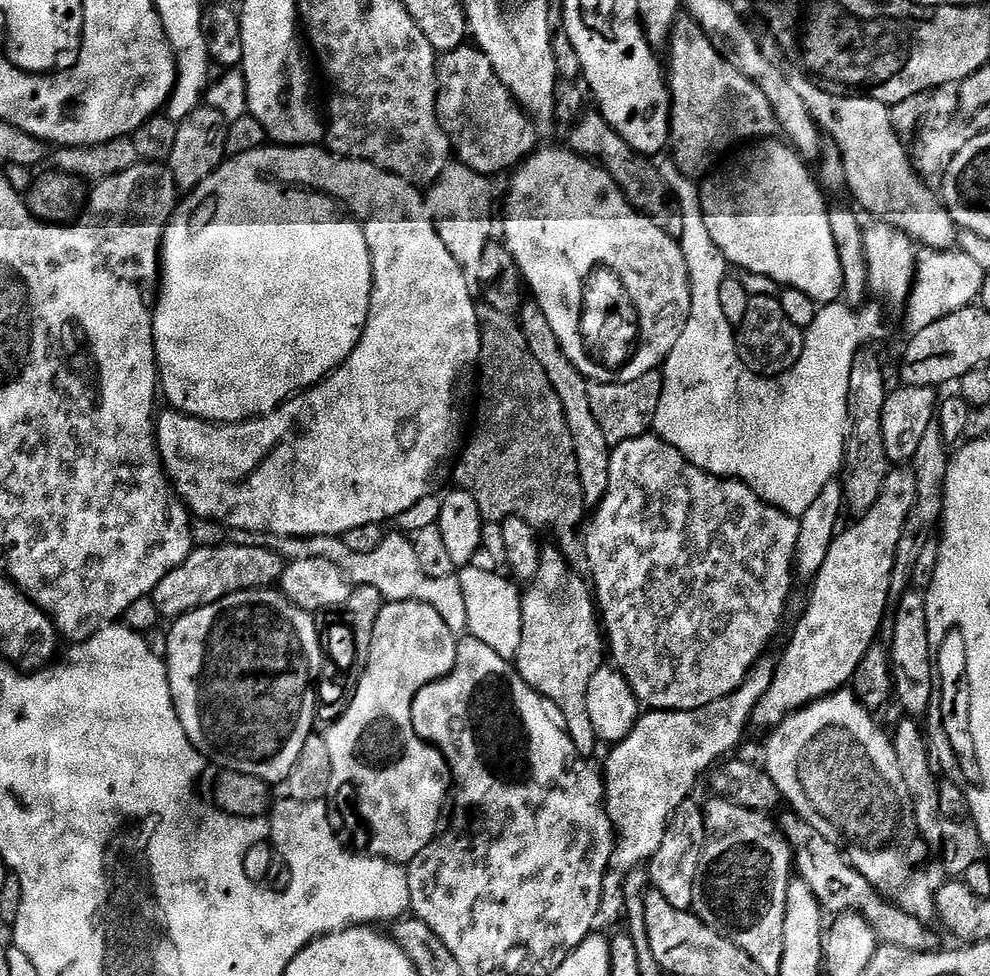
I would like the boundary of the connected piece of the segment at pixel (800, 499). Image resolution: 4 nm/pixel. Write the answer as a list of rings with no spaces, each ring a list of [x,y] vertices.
[[[671,162],[661,163],[659,169],[664,185],[676,197],[676,204],[680,207],[680,213],[682,214],[682,234],[678,239],[680,241],[680,249],[682,250],[682,258],[686,258],[686,270],[690,278],[690,294],[692,297],[690,298],[690,318],[682,330],[682,338],[678,338],[678,343],[674,345],[674,350],[670,350],[667,360],[662,365],[664,385],[662,386],[662,398],[658,402],[658,414],[656,415],[654,425],[655,435],[659,436],[660,439],[667,442],[670,446],[678,449],[694,467],[701,468],[703,472],[708,473],[710,476],[718,476],[726,480],[741,480],[748,488],[755,490],[760,495],[760,499],[765,500],[772,507],[780,509],[781,512],[785,512],[788,516],[799,518],[810,506],[810,502],[814,502],[814,498],[818,498],[818,494],[822,494],[822,490],[841,475],[844,467],[844,437],[848,434],[850,366],[854,366],[854,358],[867,345],[864,343],[870,339],[878,342],[885,338],[886,306],[883,301],[868,300],[858,309],[849,308],[847,304],[841,301],[817,307],[814,322],[810,322],[810,326],[804,334],[802,358],[798,358],[798,362],[789,372],[785,372],[784,375],[775,378],[756,376],[754,373],[749,372],[747,368],[738,363],[734,326],[730,322],[726,322],[726,318],[722,318],[722,301],[718,293],[722,290],[722,282],[729,279],[730,272],[728,271],[730,271],[730,265],[727,258],[723,256],[722,250],[714,244],[714,238],[710,238],[710,230],[706,230],[706,218],[700,205],[700,188],[693,181],[687,180],[678,170],[676,164]]]

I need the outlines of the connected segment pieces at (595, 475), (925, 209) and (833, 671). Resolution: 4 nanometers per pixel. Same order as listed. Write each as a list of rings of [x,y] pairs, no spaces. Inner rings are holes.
[[[528,302],[518,313],[520,329],[526,334],[526,342],[530,346],[530,354],[542,362],[546,370],[546,378],[550,378],[550,386],[554,386],[554,394],[562,402],[562,410],[566,414],[566,426],[570,426],[570,434],[574,438],[574,450],[578,458],[578,478],[582,482],[582,494],[585,505],[595,506],[602,502],[606,494],[606,486],[610,486],[610,458],[613,445],[606,442],[606,434],[598,426],[594,418],[594,410],[590,410],[590,381],[566,358],[558,338],[554,338],[554,330],[550,330],[550,322],[546,322],[546,314],[535,302]]]
[[[804,74],[799,75],[789,75],[787,82],[794,94],[798,94],[808,113],[816,119],[821,133],[836,143],[835,151],[844,160],[846,188],[849,193],[852,191],[852,196],[856,199],[855,207],[861,213],[869,212],[876,216],[872,218],[877,221],[906,234],[921,249],[953,251],[958,244],[956,223],[944,207],[941,197],[937,193],[935,196],[918,175],[910,159],[909,149],[904,149],[904,144],[892,125],[889,105],[868,96],[833,94],[818,86],[815,79]]]
[[[910,466],[893,467],[886,474],[886,482],[882,482],[882,494],[878,494],[878,502],[870,506],[868,512],[859,517],[857,524],[837,535],[830,546],[830,554],[826,554],[826,562],[822,562],[822,570],[818,570],[816,579],[811,581],[812,593],[808,596],[808,605],[784,648],[784,657],[779,657],[776,673],[770,682],[770,690],[762,694],[762,702],[754,710],[751,723],[775,726],[785,718],[812,704],[841,691],[851,681],[854,670],[858,670],[858,662],[866,658],[866,650],[877,643],[880,624],[890,612],[890,578],[894,574],[894,562],[898,550],[898,538],[902,538],[902,530],[906,526],[906,518],[910,518],[910,510],[914,506],[914,498],[918,495],[918,481],[914,479],[914,470]]]

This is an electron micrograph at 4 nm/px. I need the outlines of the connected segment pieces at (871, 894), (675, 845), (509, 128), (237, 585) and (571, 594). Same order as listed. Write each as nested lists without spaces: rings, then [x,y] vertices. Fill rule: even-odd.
[[[785,811],[785,816],[778,820],[778,828],[786,837],[791,851],[794,853],[794,872],[799,880],[806,882],[820,903],[821,909],[833,917],[844,913],[859,913],[867,920],[869,926],[876,932],[876,939],[881,945],[898,946],[898,950],[911,952],[934,952],[941,947],[940,940],[915,916],[909,915],[902,908],[886,904],[878,895],[868,879],[863,876],[851,863],[843,862],[842,852],[835,848],[824,836],[816,833],[817,825],[797,816],[795,812]],[[796,854],[796,862],[795,862]],[[876,895],[876,896],[875,896]]]
[[[685,802],[682,806],[676,808],[672,815],[672,821],[668,824],[666,834],[662,838],[662,844],[653,854],[651,860],[646,865],[648,871],[647,879],[652,879],[651,887],[666,898],[666,902],[674,910],[689,911],[694,898],[694,878],[698,870],[700,855],[704,849],[704,840],[708,837],[708,831],[704,825],[704,813],[701,805],[693,802]]]
[[[476,46],[456,48],[439,57],[436,65],[436,117],[452,143],[455,159],[489,178],[515,169],[537,147],[536,126],[499,81],[486,54]]]
[[[226,543],[221,548],[196,548],[152,591],[150,599],[156,603],[161,617],[179,618],[199,608],[217,604],[222,598],[255,588],[279,585],[284,573],[285,559],[258,546],[234,546]]]
[[[544,546],[540,550],[540,565],[538,566],[538,574],[530,583],[523,589],[522,599],[520,605],[522,606],[522,646],[519,647],[518,654],[514,661],[514,667],[519,672],[520,677],[524,679],[524,683],[528,687],[533,688],[539,696],[544,697],[545,701],[549,705],[554,706],[556,704],[555,711],[565,716],[570,723],[576,728],[589,727],[588,711],[586,710],[586,694],[590,690],[590,678],[594,678],[594,674],[598,674],[600,668],[605,667],[606,664],[606,636],[602,631],[601,621],[598,619],[598,608],[594,603],[594,594],[590,589],[589,583],[584,581],[575,573],[577,572],[573,565],[569,564],[568,560],[560,553],[560,549],[555,546]]]

